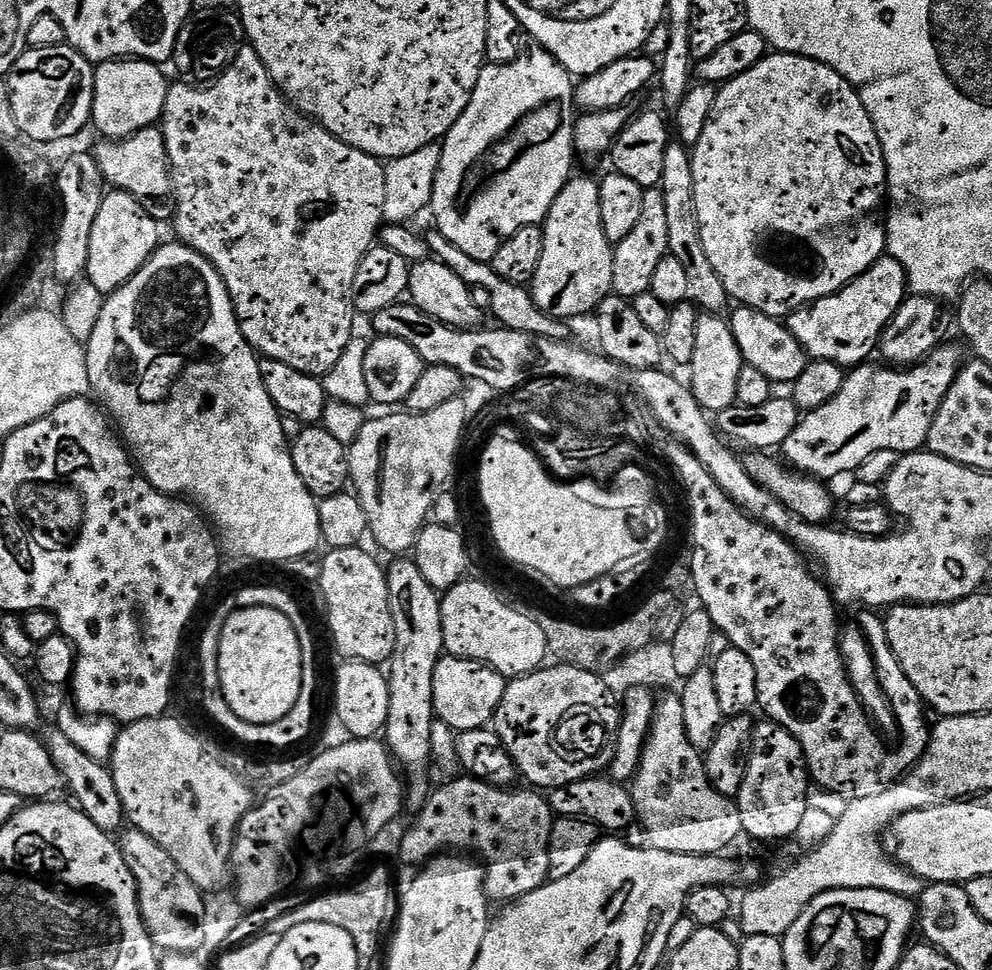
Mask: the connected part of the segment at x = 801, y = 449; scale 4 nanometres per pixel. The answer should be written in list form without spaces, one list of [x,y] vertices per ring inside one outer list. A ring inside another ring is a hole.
[[[948,342],[937,348],[922,364],[879,368],[872,363],[865,362],[851,369],[845,375],[842,390],[838,390],[838,394],[834,394],[834,398],[826,406],[818,406],[803,413],[800,425],[794,430],[794,434],[790,434],[790,438],[786,438],[782,449],[783,459],[797,472],[832,482],[835,476],[855,473],[875,452],[887,450],[907,454],[919,452],[927,445],[940,404],[956,381],[956,375],[960,373],[962,359],[960,360],[959,350],[952,342]]]

